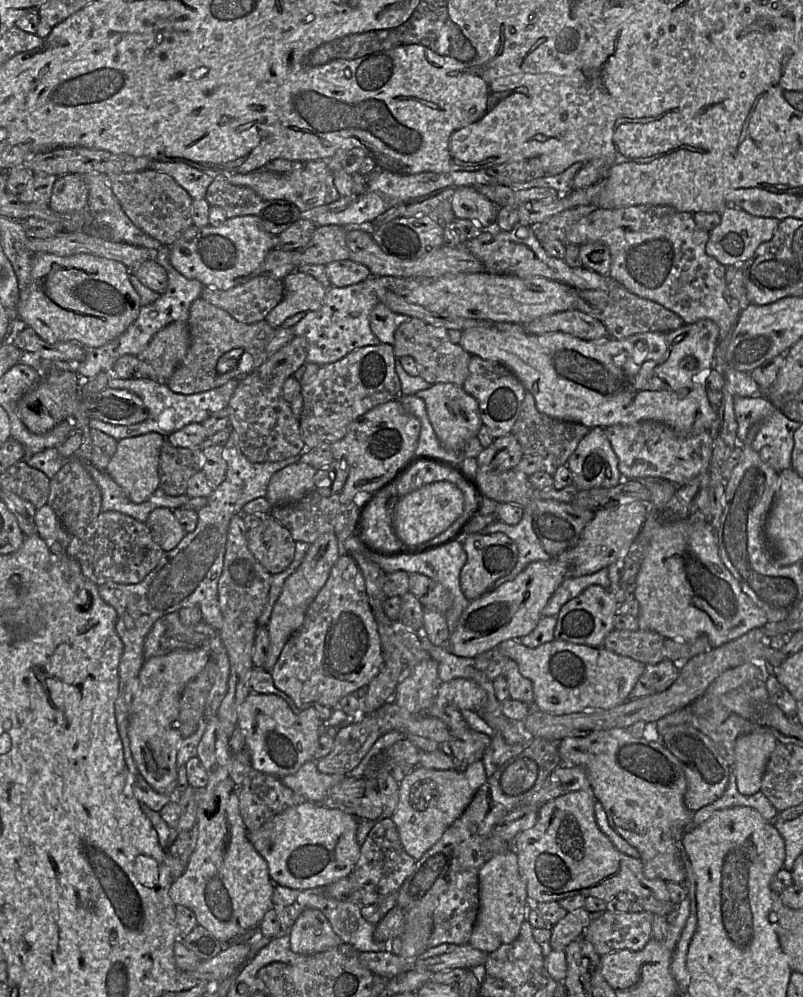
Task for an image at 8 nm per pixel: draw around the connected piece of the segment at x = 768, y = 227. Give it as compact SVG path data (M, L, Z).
M728 206L721 213L720 224L709 233L705 251L726 267L742 265L760 244L772 239L779 222L776 218L754 216L738 207Z

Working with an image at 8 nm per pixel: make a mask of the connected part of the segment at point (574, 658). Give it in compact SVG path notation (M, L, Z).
M517 640L501 642L496 649L514 660L524 678L532 681L534 704L541 711L564 715L595 709L611 709L629 699L646 665L631 657L618 655L603 647L553 640L528 648Z

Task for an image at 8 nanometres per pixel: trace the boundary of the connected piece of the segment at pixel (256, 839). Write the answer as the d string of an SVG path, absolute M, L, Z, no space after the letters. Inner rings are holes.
M305 801L273 816L258 830L248 831L248 839L267 861L273 883L298 890L313 889L326 887L352 873L360 856L361 845L356 839L358 825L359 819L354 815Z

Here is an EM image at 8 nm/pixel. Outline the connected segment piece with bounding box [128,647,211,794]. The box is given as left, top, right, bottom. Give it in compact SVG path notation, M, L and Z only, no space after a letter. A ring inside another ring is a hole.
M207 647L179 649L147 659L139 672L137 688L129 711L128 737L137 769L151 788L159 793L170 794L177 787L177 753L183 738L178 729L181 695L186 684L205 668L210 659L211 652Z

